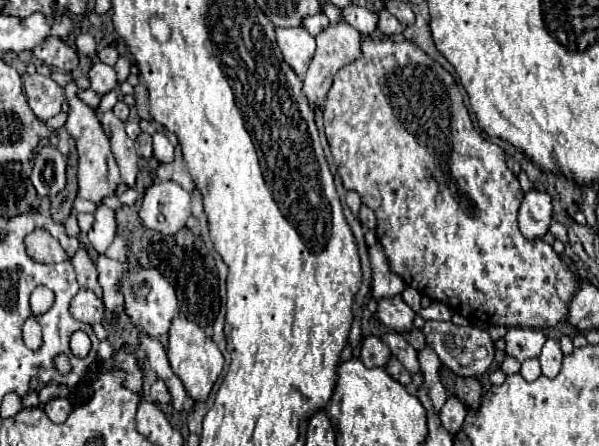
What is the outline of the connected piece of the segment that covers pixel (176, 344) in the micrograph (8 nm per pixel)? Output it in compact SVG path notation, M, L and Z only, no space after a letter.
M176 316L172 320L170 342L168 342L168 358L170 358L174 374L182 380L188 396L194 402L202 402L202 400L208 398L214 382L218 380L218 376L220 376L220 372L224 368L224 356L218 350L216 342L208 340L204 330L198 324L186 320L184 316Z

